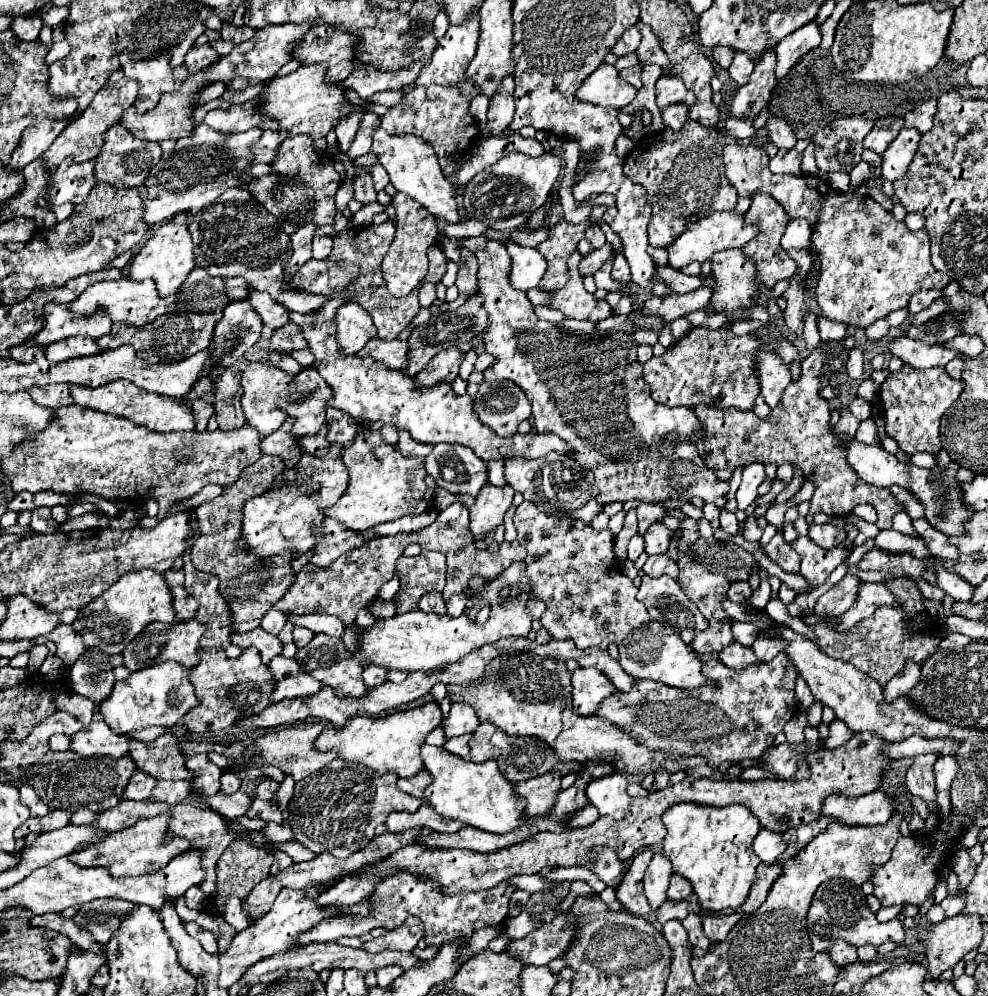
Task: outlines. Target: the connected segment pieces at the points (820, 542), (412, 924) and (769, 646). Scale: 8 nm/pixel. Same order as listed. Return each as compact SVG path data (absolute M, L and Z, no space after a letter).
M809 524L809 534L807 534L817 546L821 546L823 550L831 550L839 544L843 544L843 540L847 538L847 532L843 528L837 528L833 524Z
M407 918L407 922L399 928L387 930L383 936L363 942L361 948L369 952L383 952L383 950L413 950L417 946L415 936L423 938L423 924L419 918Z
M757 638L753 642L753 650L755 650L755 654L759 654L759 660L761 662L773 660L779 652L785 650L785 646L787 646L787 640L781 640L781 638L771 638L771 640Z

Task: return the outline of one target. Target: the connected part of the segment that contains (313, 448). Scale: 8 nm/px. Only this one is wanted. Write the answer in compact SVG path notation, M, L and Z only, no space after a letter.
M327 426L319 434L315 434L315 436L303 436L299 442L301 442L303 452L311 452L311 454L327 452L327 448L329 448L329 442L327 442Z

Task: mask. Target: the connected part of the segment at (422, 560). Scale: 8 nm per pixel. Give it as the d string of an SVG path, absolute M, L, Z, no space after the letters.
M421 550L421 554L413 558L401 556L397 560L397 576L401 580L401 588L395 596L397 614L417 610L423 594L441 592L445 586L445 570L445 558L439 552Z

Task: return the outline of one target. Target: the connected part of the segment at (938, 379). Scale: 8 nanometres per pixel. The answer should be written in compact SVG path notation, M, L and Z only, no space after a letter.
M905 364L901 370L893 372L879 390L887 434L909 456L917 452L937 454L941 450L939 420L943 412L959 398L961 390L963 390L963 382L953 380L943 368L917 370Z

